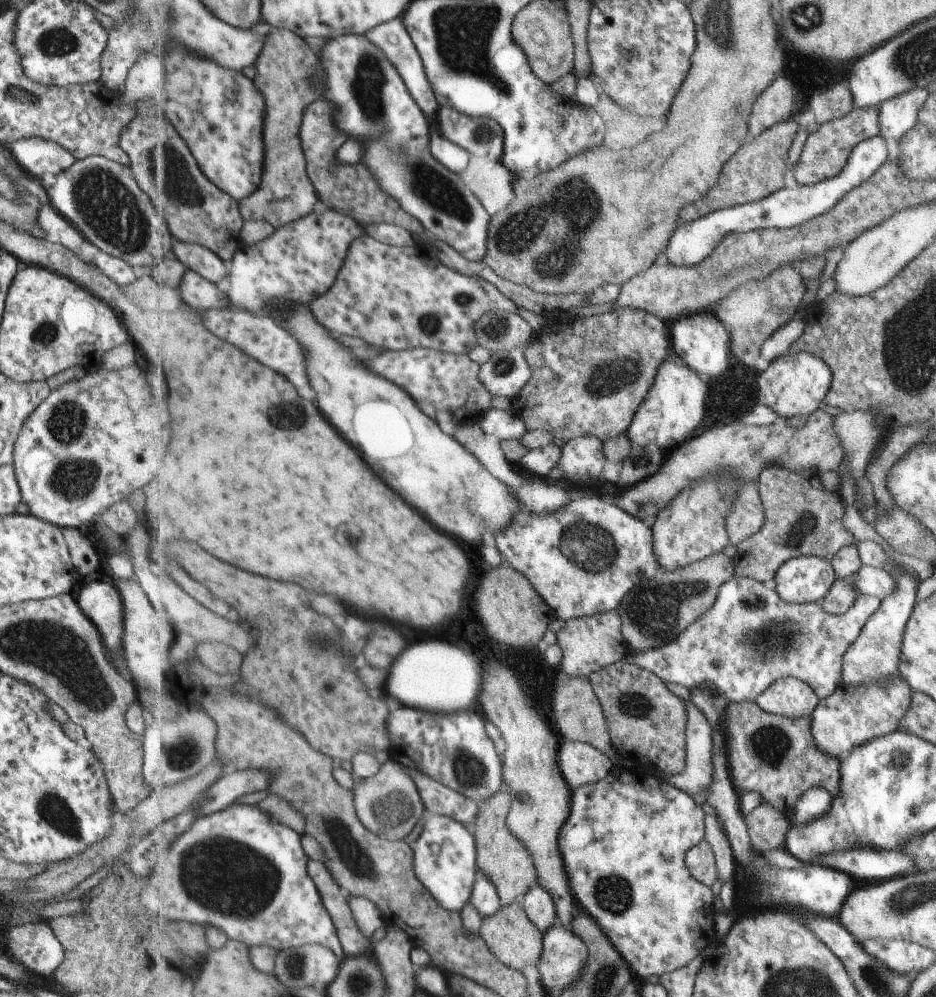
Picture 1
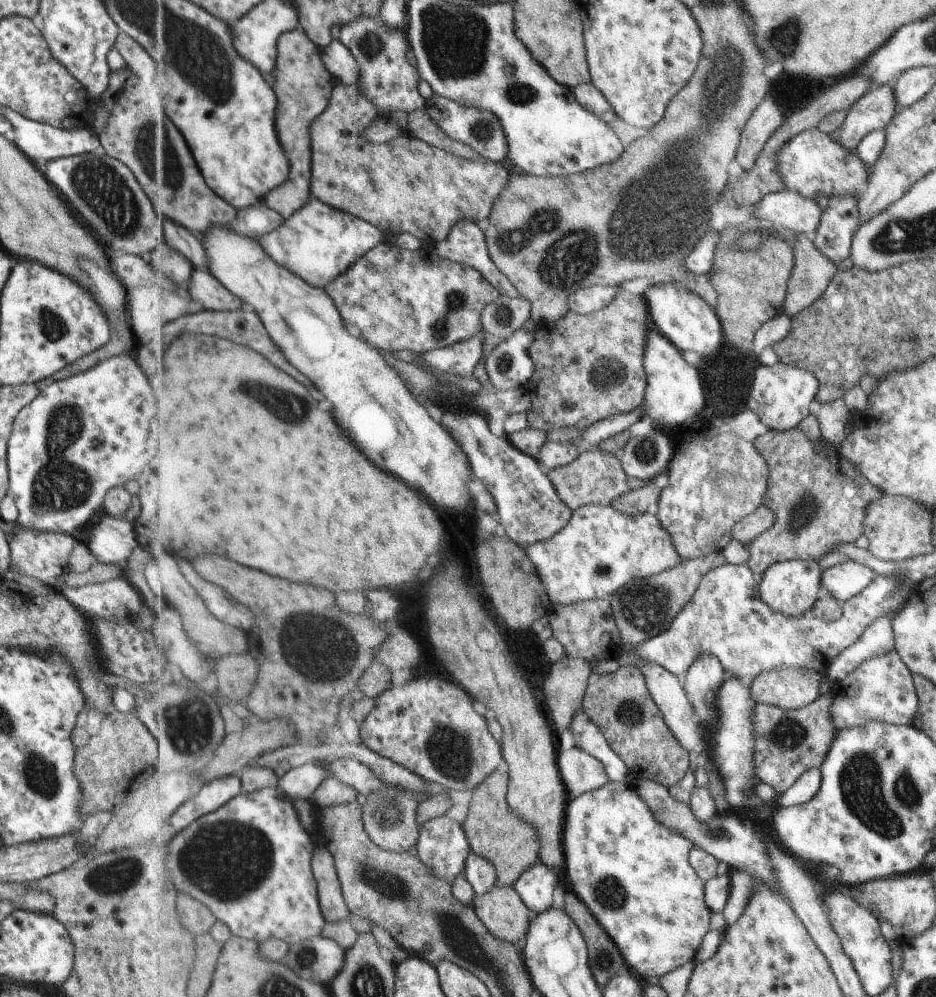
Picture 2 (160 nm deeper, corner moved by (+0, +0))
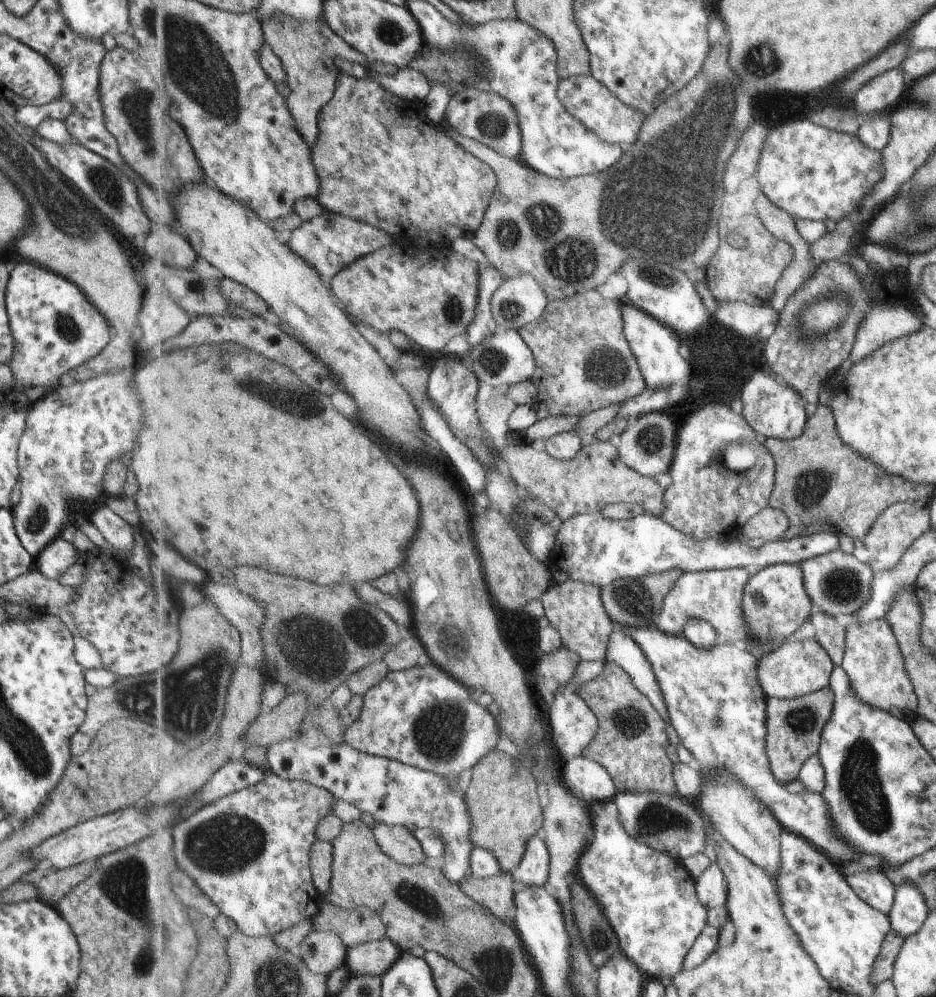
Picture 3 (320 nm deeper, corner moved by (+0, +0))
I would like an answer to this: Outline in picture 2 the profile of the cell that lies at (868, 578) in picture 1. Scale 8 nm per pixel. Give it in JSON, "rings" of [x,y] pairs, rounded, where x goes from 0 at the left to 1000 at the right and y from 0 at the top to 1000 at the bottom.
{"rings":[[[906,560],[877,572],[877,585],[894,604],[901,606],[922,592],[934,577],[932,571]]]}

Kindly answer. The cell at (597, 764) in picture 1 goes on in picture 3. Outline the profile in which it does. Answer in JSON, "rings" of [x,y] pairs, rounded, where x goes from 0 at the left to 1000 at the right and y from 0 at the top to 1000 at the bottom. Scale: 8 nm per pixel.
{"rings":[[[629,759],[604,761],[599,775],[604,787],[626,802],[646,804],[660,794],[651,773]]]}

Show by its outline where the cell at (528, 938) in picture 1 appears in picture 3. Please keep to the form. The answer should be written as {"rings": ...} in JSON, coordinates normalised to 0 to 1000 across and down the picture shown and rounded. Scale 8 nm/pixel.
{"rings":[[[535,874],[531,879],[520,881],[506,881],[502,875],[491,885],[494,894],[507,905],[518,908],[538,924],[544,917],[544,911],[551,909],[552,885],[548,877]]]}

